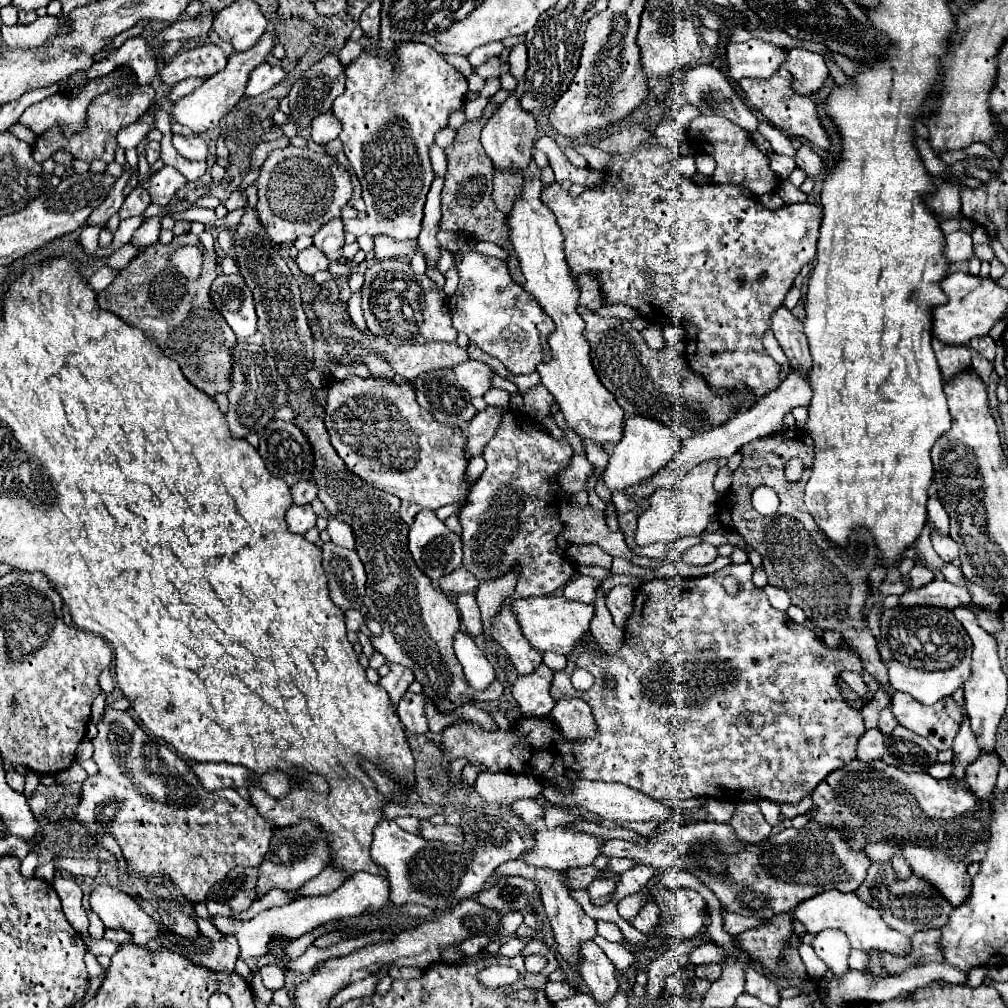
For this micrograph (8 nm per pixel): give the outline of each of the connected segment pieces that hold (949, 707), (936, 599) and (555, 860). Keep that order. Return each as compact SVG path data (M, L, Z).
M894 691L890 707L900 725L926 737L938 751L952 747L952 739L964 717L952 697L940 699L940 703L928 707L912 699L908 693Z
M938 577L920 589L908 589L904 595L900 595L898 605L902 607L924 605L924 607L954 609L960 605L970 605L970 593L964 587L956 587L948 583L944 577Z
M538 821L538 833L534 835L532 847L524 855L524 863L552 871L592 865L592 861L600 855L602 841L604 839L600 837L562 827L546 829L542 821Z

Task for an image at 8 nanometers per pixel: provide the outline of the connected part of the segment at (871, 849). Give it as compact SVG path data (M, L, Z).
M852 759L852 763L840 767L840 771L832 771L832 775L828 775L828 779L816 787L812 793L812 809L806 813L806 817L808 821L832 827L844 835L852 835L854 831L864 833L868 839L864 847L868 861L884 863L892 861L896 855L902 855L916 877L932 885L948 903L958 905L968 897L970 877L966 867L972 861L982 861L986 855L992 807L988 801L976 799L976 795L966 789L964 781L934 779L928 773L904 773L898 767L882 761L868 765L860 763L860 759Z

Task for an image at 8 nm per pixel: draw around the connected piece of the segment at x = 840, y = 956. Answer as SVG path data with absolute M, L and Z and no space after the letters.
M824 929L820 931L814 941L812 947L816 951L816 955L828 965L828 969L836 975L846 973L848 967L848 953L850 953L850 943L846 939L846 935L838 929Z

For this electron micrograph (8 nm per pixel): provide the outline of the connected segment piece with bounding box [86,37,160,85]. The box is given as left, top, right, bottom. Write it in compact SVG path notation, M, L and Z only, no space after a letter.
M130 37L122 43L122 47L112 51L108 57L104 57L102 61L96 61L86 71L86 75L88 75L88 79L102 77L102 75L108 75L110 71L118 69L120 65L130 67L134 71L134 75L138 77L140 85L150 85L158 73L160 63L158 63L152 43L146 37Z

